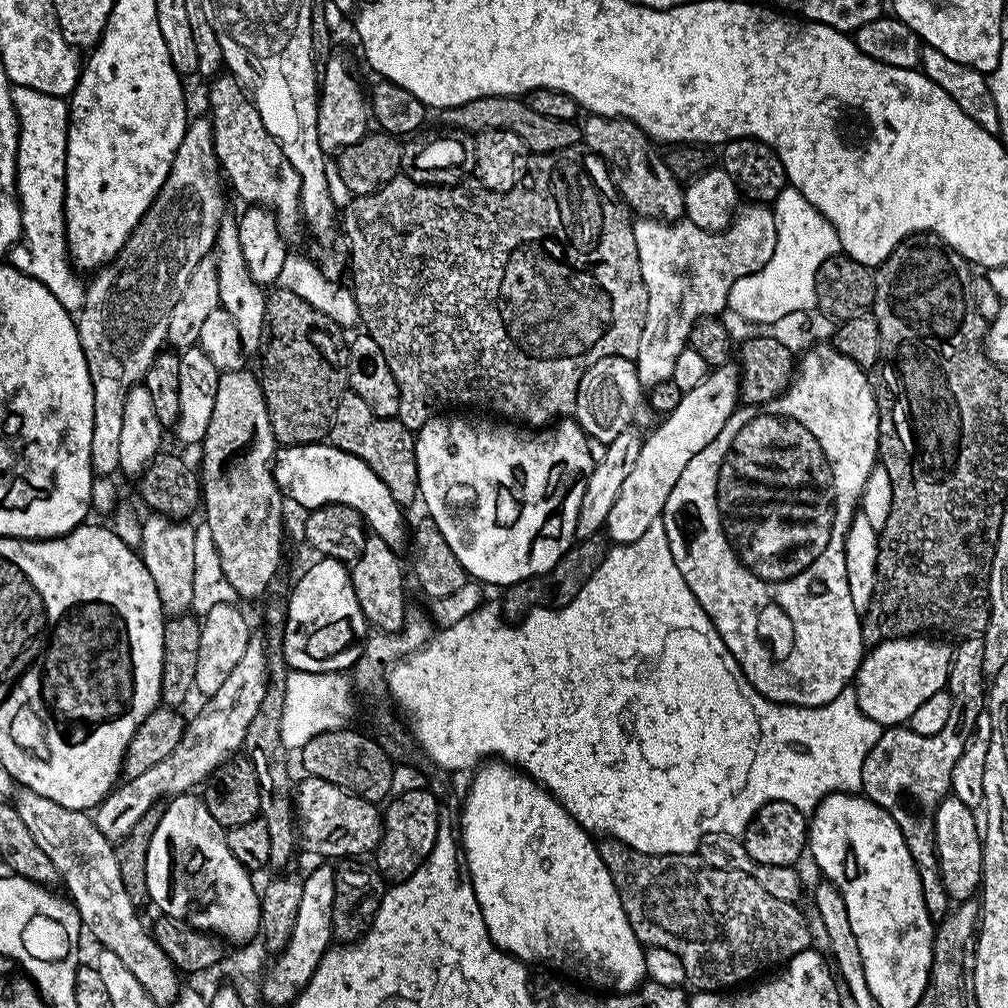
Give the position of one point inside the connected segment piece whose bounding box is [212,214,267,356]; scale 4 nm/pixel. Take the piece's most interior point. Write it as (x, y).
(241, 296)

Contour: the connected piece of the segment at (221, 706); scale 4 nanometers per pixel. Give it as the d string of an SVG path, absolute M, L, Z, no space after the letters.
M249 635L246 651L242 654L238 666L230 670L230 678L222 682L218 694L203 701L200 713L193 720L189 719L184 726L184 733L174 746L174 750L158 766L150 766L146 774L117 783L116 787L105 796L104 801L96 805L94 819L98 830L107 840L119 842L134 830L134 825L141 820L146 810L157 807L165 798L188 794L195 784L203 785L226 761L235 757L245 747L244 739L254 720L254 714L262 705L262 698L268 688L267 642L263 635Z

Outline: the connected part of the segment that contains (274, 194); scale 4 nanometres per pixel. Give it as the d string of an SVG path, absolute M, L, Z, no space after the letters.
M221 74L208 88L208 108L213 130L213 150L219 171L232 183L232 188L248 206L267 208L276 215L280 231L289 234L301 227L300 179L298 170L290 166L278 142L262 126L254 102L244 90L244 85L231 74Z

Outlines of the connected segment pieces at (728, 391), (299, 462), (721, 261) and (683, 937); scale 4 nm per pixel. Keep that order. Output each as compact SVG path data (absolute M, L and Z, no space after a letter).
M732 362L713 367L704 379L681 395L678 406L661 419L664 421L649 436L643 437L638 462L634 462L634 470L630 470L622 490L618 490L618 498L604 523L613 545L638 542L638 538L650 530L650 525L663 517L666 498L670 498L670 490L674 490L678 478L682 478L682 470L686 470L690 458L694 458L698 450L718 438L739 400L739 367Z
M327 442L289 444L277 447L272 473L281 493L308 510L327 504L345 504L358 510L367 531L382 538L390 550L400 554L403 548L405 551L409 547L410 528L404 525L402 505L394 502L394 494L386 490L386 482L382 482L362 458L354 458L354 454L338 450Z
M755 202L741 203L731 224L720 232L702 230L690 223L687 218L679 222L665 222L659 218L640 218L633 223L632 229L634 242L638 246L638 262L648 295L646 322L642 326L642 339L638 341L638 354L634 363L641 389L647 390L658 382L672 379L674 362L678 360L678 354L688 347L688 335L696 321L703 320L706 316L716 316L722 310L725 311L734 282L738 282L738 278L746 278L762 270L762 266L770 262L770 254L774 254L778 234L775 211L769 205Z
M613 838L603 839L598 847L640 943L678 954L682 970L686 970L686 981L693 984L693 989L706 992L731 989L741 982L751 981L751 976L759 968L783 965L791 956L811 945L808 944L812 940L808 933L808 920L799 912L799 907L766 894L754 878L738 870L697 867L695 863L687 864L689 861L683 856L651 856Z

